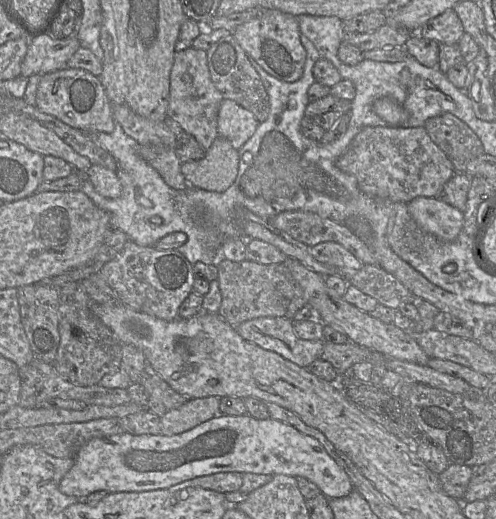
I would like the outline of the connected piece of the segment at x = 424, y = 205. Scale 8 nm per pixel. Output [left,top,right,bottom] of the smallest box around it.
[407,197,464,242]

